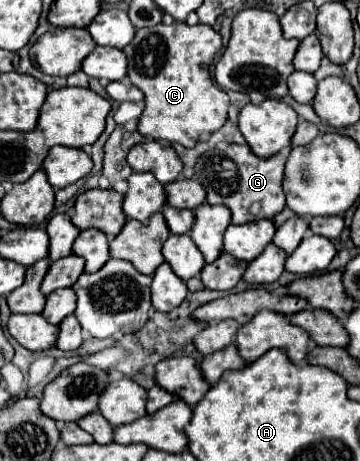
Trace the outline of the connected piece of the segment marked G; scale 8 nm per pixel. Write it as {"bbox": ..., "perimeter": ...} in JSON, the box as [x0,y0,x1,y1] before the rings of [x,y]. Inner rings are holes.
{"bbox":[195,144,285,224],"perimeter":[[[229,144],[225,150],[213,148],[209,152],[205,152],[203,156],[197,158],[195,162],[195,180],[203,184],[205,192],[207,192],[207,202],[209,204],[223,204],[231,210],[233,214],[233,224],[245,224],[251,222],[256,218],[275,218],[283,208],[285,208],[285,194],[281,188],[281,180],[283,180],[283,168],[285,168],[285,154],[275,154],[271,158],[259,158],[251,152],[251,148],[247,144]],[[251,204],[258,204],[261,206],[258,216],[253,217],[249,208]]]}

